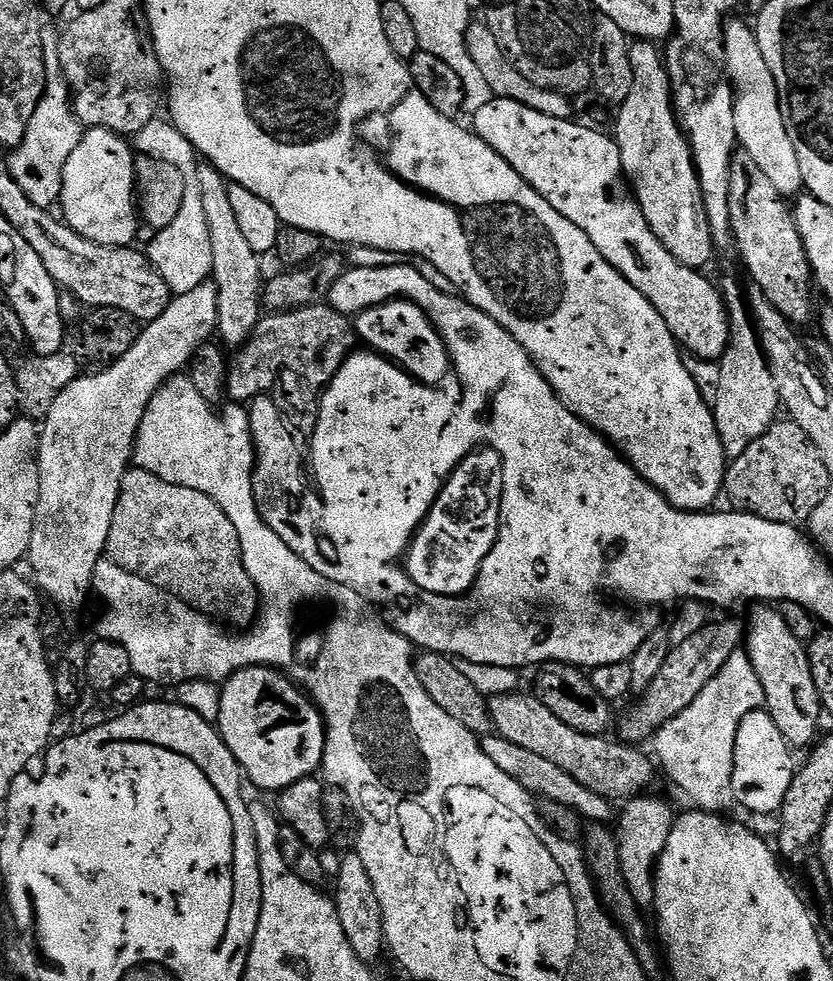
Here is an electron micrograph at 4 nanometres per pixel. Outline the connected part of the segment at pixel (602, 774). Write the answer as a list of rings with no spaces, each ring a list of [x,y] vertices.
[[[524,690],[510,694],[493,696],[488,700],[488,709],[492,716],[492,727],[495,735],[514,742],[514,746],[522,746],[522,750],[531,750],[533,754],[546,758],[558,770],[566,770],[574,782],[586,786],[586,790],[594,790],[594,794],[602,794],[602,798],[613,802],[627,802],[635,796],[645,795],[655,778],[657,769],[653,761],[639,747],[621,742],[619,739],[608,740],[607,735],[591,736],[574,730],[574,726],[566,726],[559,718],[554,718],[546,706],[534,694],[528,696]]]

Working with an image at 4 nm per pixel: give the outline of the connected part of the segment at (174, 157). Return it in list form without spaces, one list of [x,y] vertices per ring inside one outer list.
[[[157,118],[150,122],[150,126],[142,126],[142,130],[136,133],[134,148],[140,156],[149,156],[178,166],[178,170],[182,170],[186,178],[186,198],[182,202],[182,210],[178,210],[178,218],[174,218],[172,227],[163,229],[164,240],[156,240],[146,248],[146,255],[174,294],[194,290],[205,283],[212,274],[210,226],[206,218],[204,199],[200,193],[196,147],[176,129],[171,119]]]

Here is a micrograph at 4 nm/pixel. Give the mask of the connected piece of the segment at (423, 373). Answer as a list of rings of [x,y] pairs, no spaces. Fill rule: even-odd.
[[[391,300],[388,304],[367,308],[355,317],[354,332],[368,343],[365,345],[371,351],[387,358],[422,384],[438,386],[450,374],[451,361],[442,338],[437,334],[435,326],[428,321],[424,311],[409,300]]]

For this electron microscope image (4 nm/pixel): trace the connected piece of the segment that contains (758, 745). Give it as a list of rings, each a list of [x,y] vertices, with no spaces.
[[[767,710],[746,714],[746,718],[742,718],[742,726],[738,726],[738,738],[734,742],[732,781],[736,804],[760,816],[779,813],[794,775],[792,755],[793,749],[786,738],[782,738],[782,730],[774,726],[774,718]]]

